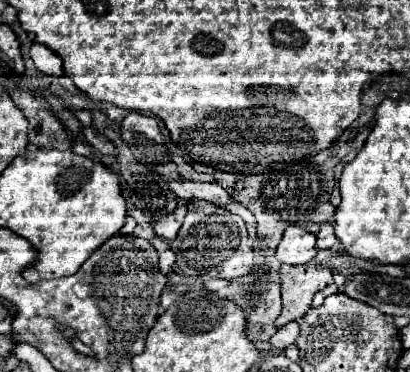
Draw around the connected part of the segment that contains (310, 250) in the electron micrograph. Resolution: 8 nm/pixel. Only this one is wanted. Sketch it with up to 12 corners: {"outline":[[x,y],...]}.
{"outline":[[298,224],[286,228],[276,250],[284,264],[306,264],[316,236]]}

